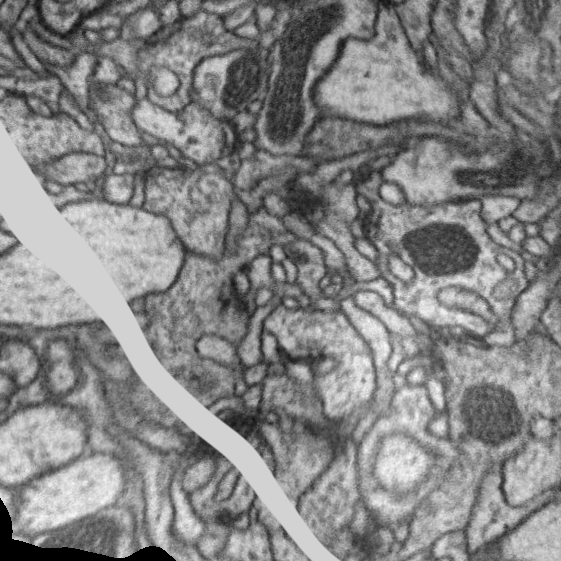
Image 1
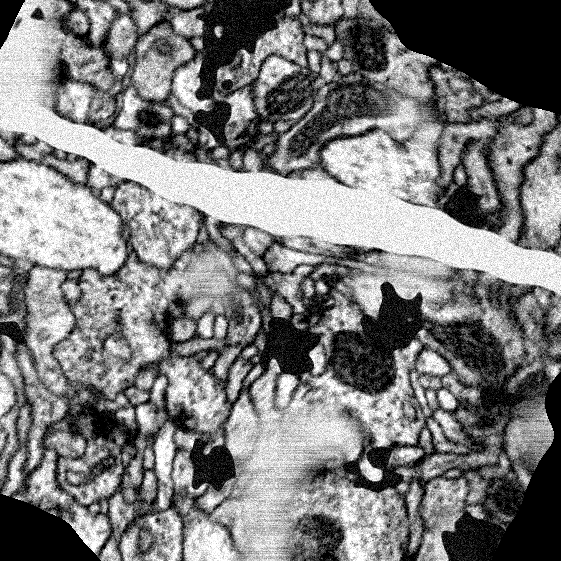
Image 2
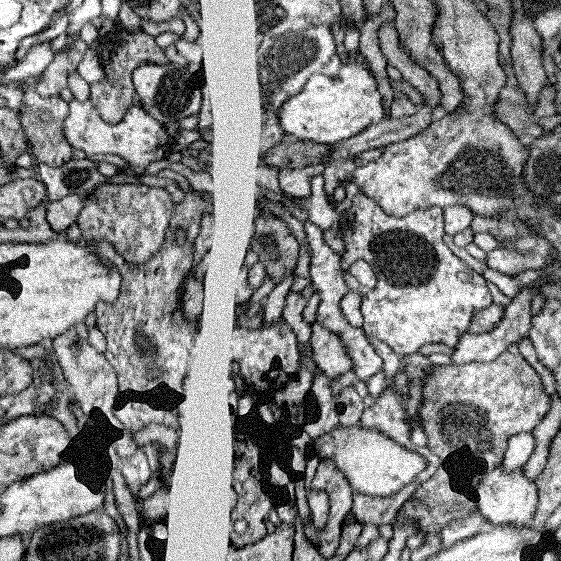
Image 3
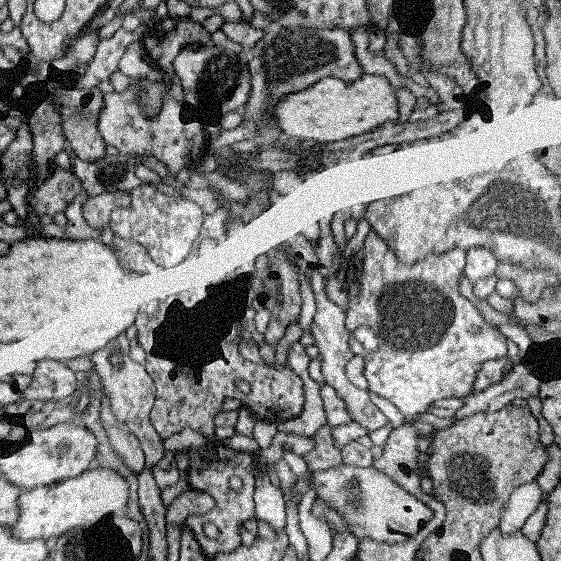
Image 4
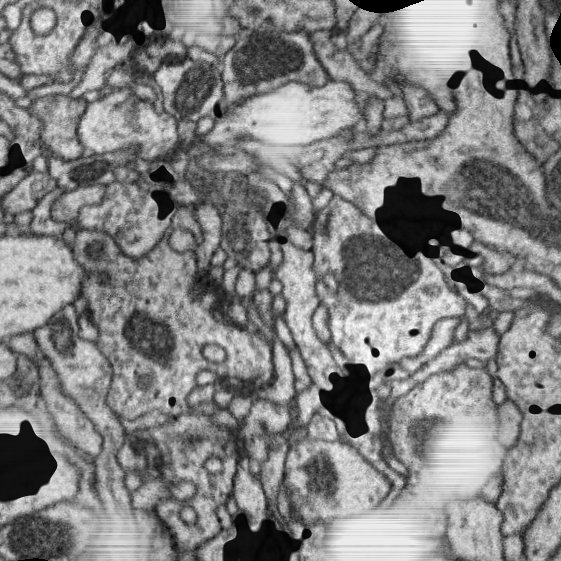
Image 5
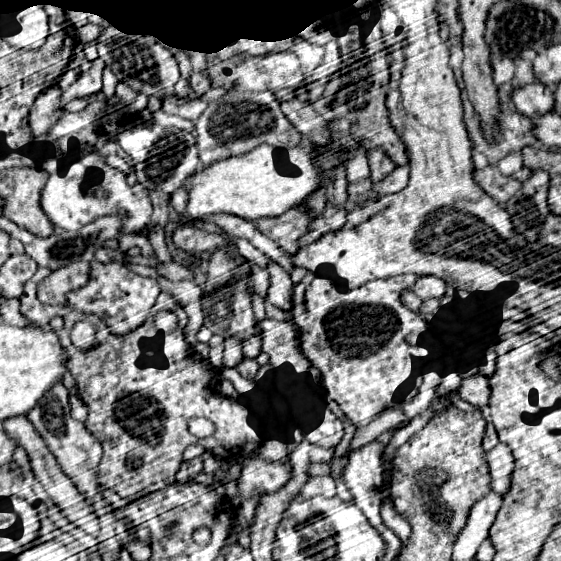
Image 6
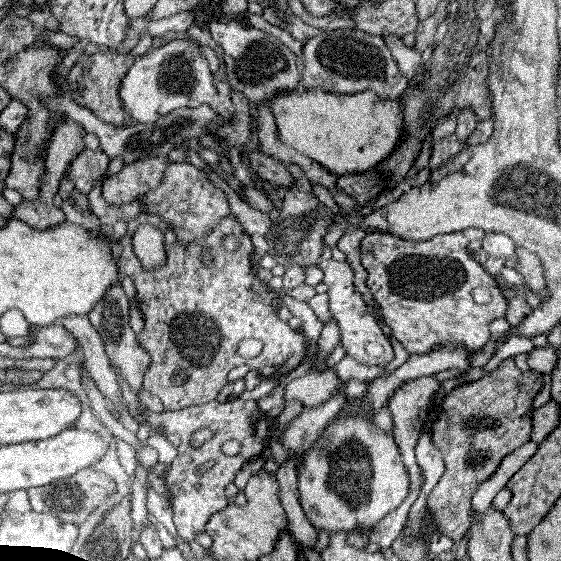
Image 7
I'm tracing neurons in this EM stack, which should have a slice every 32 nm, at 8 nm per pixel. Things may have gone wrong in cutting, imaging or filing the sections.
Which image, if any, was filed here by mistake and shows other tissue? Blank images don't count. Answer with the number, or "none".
none

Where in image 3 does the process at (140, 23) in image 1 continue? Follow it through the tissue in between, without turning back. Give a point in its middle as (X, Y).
(89, 33)

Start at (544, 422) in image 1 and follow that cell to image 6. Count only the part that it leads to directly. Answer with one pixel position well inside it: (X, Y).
(482, 517)

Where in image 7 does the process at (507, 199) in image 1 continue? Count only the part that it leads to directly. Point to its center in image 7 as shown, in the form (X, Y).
(497, 245)

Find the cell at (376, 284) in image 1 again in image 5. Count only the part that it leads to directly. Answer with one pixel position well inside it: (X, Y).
(320, 321)

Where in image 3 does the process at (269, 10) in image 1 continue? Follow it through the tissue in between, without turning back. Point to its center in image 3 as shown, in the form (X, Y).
(192, 32)

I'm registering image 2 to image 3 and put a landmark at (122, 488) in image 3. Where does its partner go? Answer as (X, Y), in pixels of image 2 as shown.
(27, 411)

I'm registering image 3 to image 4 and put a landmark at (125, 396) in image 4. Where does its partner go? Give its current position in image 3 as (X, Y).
(89, 386)

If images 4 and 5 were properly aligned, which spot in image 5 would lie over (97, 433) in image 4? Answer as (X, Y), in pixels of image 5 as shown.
(43, 417)

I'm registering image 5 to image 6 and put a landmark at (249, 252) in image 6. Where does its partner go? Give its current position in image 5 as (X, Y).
(272, 175)

